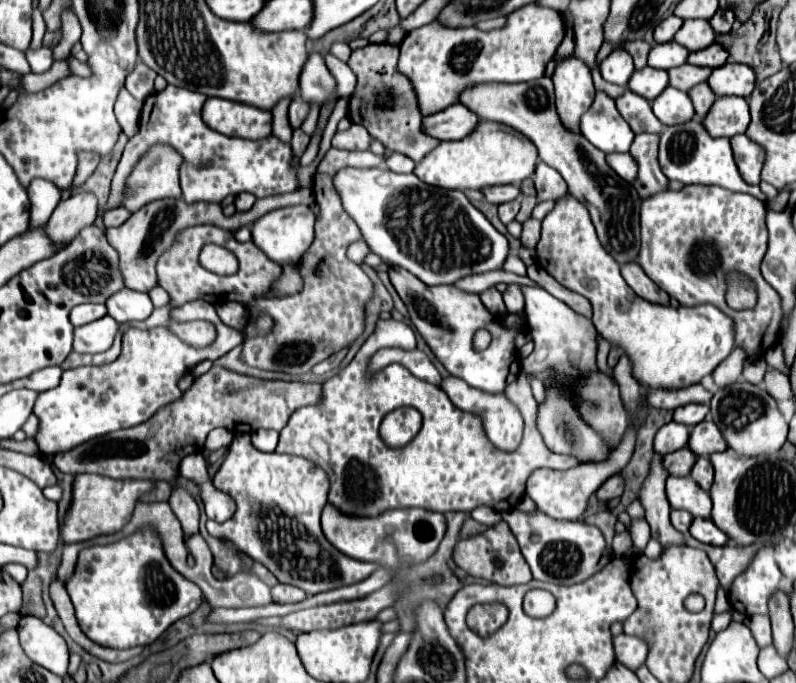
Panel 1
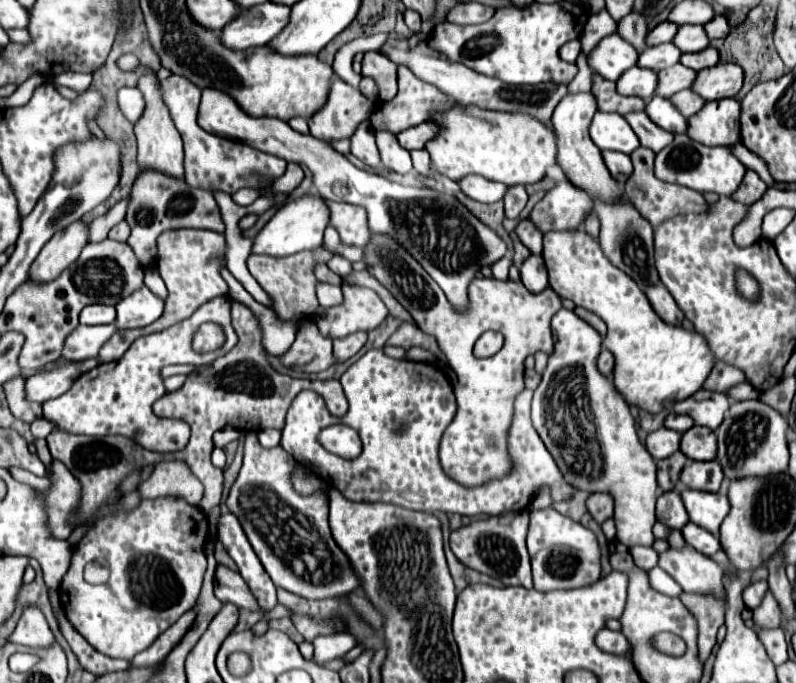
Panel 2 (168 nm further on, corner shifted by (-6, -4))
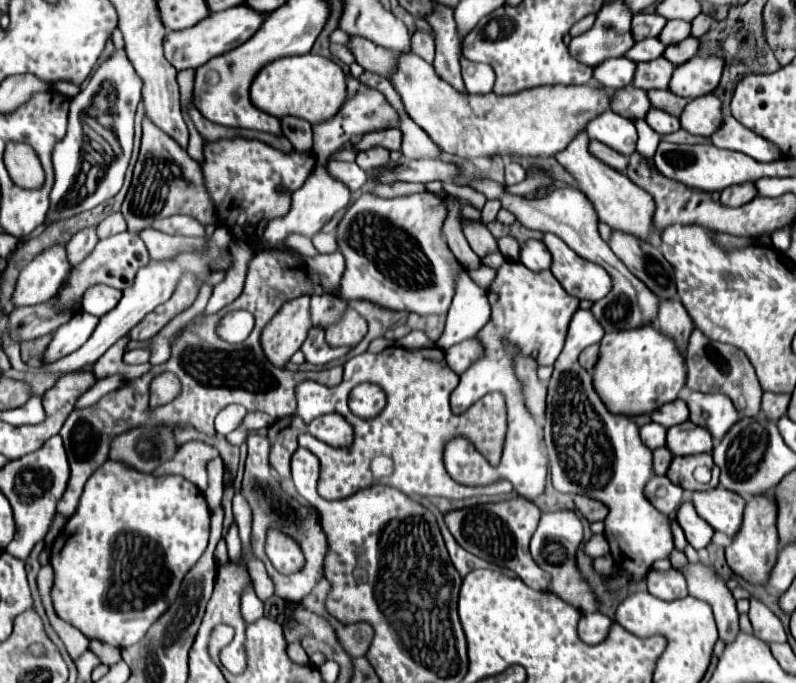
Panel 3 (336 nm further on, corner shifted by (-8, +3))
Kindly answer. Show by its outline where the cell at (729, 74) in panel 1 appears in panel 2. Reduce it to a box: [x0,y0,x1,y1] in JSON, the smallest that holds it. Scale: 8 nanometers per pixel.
[693,64,743,100]

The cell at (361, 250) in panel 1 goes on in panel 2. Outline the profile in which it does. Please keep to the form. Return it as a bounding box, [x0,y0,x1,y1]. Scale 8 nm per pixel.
[325,202,371,248]

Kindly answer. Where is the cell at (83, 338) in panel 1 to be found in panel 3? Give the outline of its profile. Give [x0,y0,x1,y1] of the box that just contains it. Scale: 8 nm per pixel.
[41,313,99,365]

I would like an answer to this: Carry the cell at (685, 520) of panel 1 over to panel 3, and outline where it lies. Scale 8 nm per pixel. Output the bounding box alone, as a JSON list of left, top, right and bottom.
[645,475,685,517]

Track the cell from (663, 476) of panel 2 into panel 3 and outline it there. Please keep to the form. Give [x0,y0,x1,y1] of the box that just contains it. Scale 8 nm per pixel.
[653,447,673,475]

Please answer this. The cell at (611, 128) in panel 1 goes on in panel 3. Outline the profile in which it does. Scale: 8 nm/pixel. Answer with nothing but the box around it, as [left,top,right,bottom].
[587,111,637,157]

